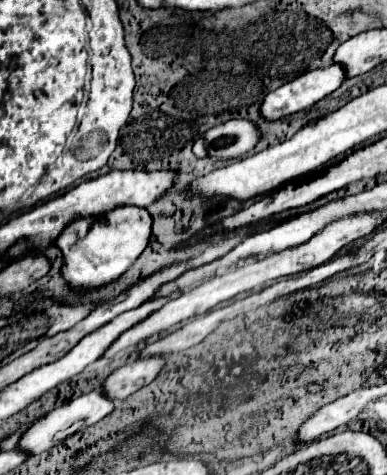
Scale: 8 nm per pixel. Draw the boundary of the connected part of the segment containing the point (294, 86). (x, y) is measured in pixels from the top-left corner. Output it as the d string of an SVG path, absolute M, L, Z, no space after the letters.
M338 62L312 70L302 78L296 78L278 90L270 92L262 104L262 116L268 120L280 120L282 116L294 114L332 94L346 80L346 68Z

